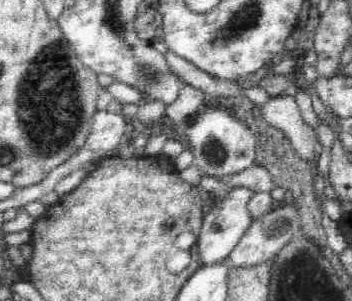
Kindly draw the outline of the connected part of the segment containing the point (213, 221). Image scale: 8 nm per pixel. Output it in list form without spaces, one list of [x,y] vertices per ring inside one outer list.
[[[231,187],[230,191],[214,200],[214,205],[205,213],[201,223],[198,241],[195,244],[199,252],[199,266],[216,266],[229,259],[230,253],[236,248],[251,223],[248,201],[255,194],[244,187]]]

